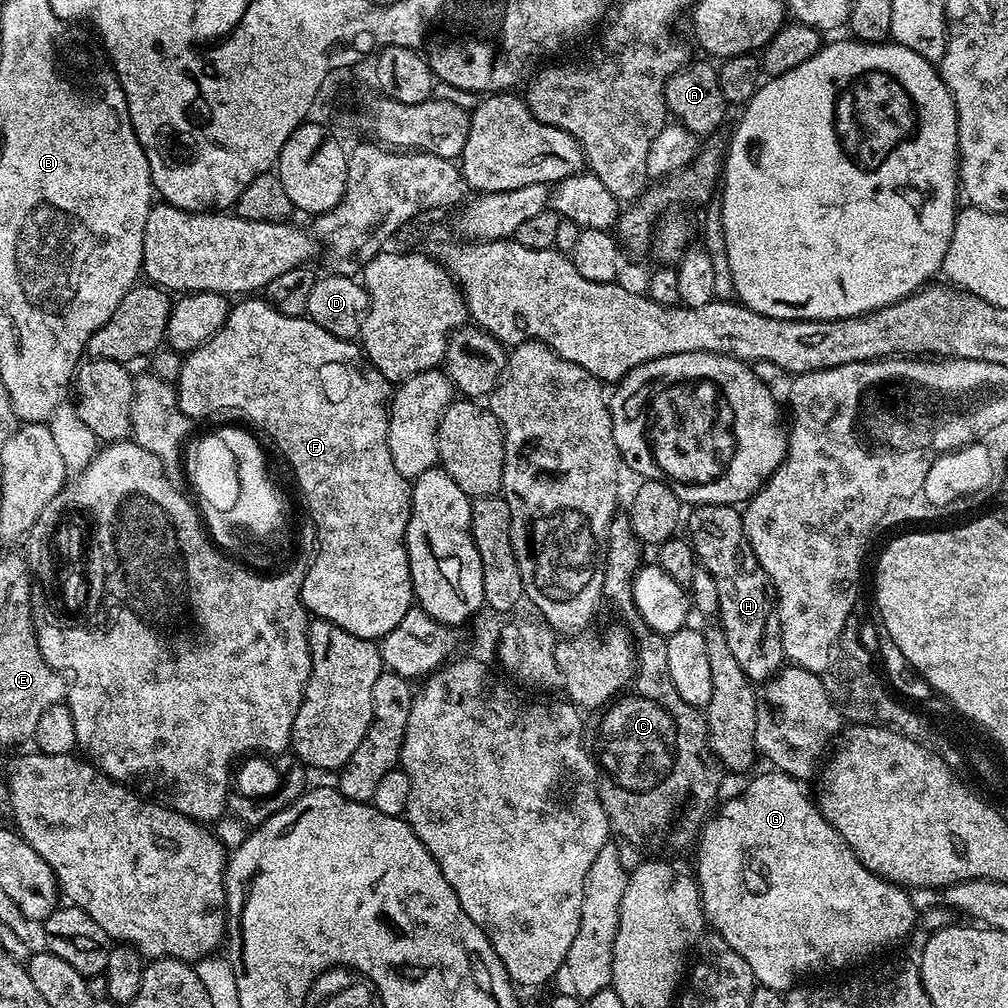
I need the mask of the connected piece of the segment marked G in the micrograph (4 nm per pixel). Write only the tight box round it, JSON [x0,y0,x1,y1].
[694,771,918,994]

